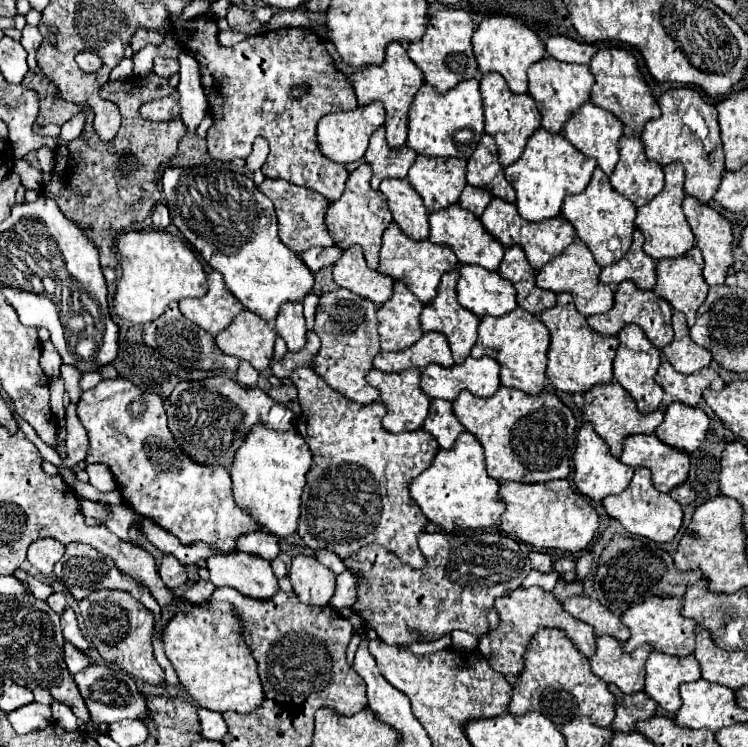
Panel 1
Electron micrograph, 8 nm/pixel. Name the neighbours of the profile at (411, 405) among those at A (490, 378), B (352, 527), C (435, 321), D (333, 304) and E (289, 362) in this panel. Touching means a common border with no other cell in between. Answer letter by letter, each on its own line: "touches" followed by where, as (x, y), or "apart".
A: touches (421, 388)
B: touches (392, 431)
C: apart
D: touches (372, 385)
E: apart

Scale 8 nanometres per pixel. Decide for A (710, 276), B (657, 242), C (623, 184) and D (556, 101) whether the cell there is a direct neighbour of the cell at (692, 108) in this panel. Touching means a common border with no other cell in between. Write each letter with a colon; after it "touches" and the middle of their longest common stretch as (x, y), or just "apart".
A: touches (697, 198)
B: touches (684, 173)
C: touches (647, 155)
D: apart

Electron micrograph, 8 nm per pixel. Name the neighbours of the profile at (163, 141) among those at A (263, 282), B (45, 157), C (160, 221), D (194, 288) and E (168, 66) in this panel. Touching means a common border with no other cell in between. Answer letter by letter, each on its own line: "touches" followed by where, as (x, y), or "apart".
A: touches (160, 182)
B: touches (53, 161)
C: touches (154, 207)
D: touches (117, 248)
E: touches (160, 75)

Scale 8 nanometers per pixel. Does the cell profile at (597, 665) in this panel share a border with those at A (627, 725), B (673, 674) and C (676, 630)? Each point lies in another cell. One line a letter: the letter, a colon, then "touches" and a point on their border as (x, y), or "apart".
A: touches (631, 693)
B: touches (645, 670)
C: touches (637, 647)

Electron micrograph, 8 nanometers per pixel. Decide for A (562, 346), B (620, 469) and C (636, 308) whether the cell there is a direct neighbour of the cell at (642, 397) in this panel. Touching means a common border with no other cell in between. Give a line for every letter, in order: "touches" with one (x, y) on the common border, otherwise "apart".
A: touches (614, 357)
B: apart
C: touches (643, 333)

